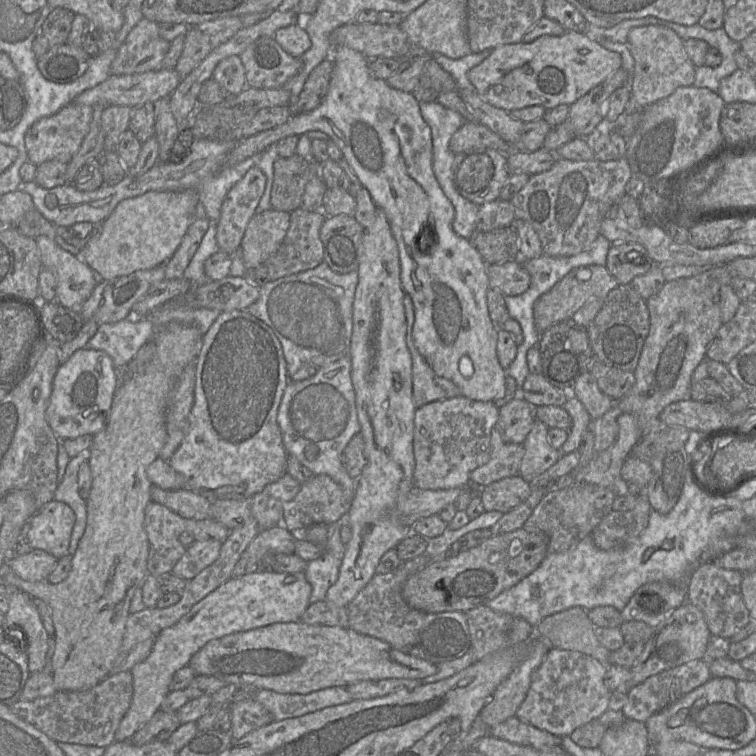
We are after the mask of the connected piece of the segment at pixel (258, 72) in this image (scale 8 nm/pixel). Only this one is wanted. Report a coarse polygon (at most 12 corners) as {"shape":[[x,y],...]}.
{"shape":[[274,37],[257,39],[239,57],[247,86],[281,88],[301,59]]}

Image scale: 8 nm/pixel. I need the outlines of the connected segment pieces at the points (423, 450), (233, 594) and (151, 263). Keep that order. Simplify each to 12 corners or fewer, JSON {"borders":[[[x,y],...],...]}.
{"borders":[[[493,401],[415,411],[414,486],[466,488],[491,455]],[[305,572],[231,577],[160,632],[131,669],[128,741],[209,641],[298,621]],[[194,189],[122,200],[80,257],[99,281],[164,265]]]}

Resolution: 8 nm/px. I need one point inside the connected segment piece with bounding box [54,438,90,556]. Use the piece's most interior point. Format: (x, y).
(67, 468)

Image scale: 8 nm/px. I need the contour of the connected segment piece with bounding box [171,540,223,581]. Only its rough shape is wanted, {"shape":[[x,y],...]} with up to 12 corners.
{"shape":[[195,540],[171,574],[193,579],[218,558],[222,543]]}

